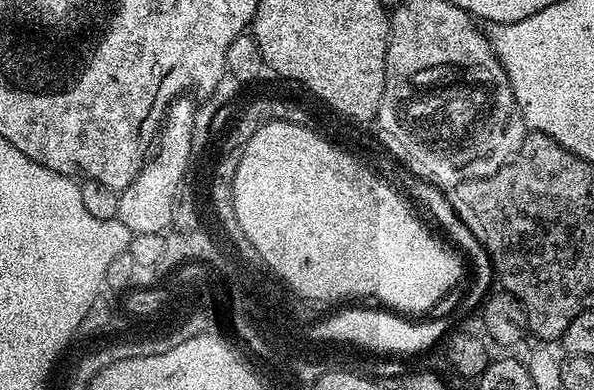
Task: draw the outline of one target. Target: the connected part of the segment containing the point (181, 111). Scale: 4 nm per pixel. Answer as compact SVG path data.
M187 101L175 105L171 111L170 124L167 124L167 133L164 134L164 142L168 143L168 149L159 153L157 163L151 164L146 173L135 182L135 185L129 184L119 193L119 215L118 221L125 223L129 227L132 235L137 233L161 233L162 227L167 224L168 213L171 212L171 200L174 197L176 185L179 184L180 174L183 173L183 164L187 158L187 149L190 144L188 134L191 130L191 108Z

